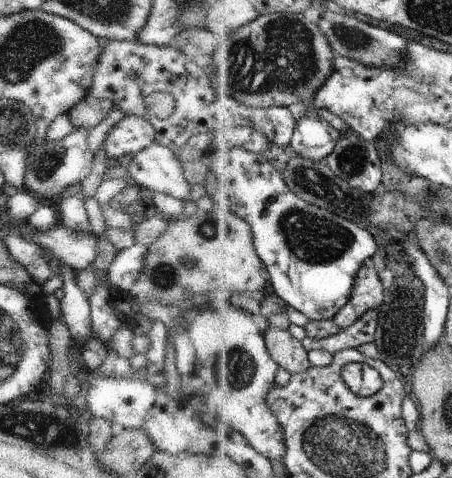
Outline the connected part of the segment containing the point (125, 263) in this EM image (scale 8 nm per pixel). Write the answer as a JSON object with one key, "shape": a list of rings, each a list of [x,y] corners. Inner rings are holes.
{"shape":[[[135,243],[128,249],[118,252],[109,266],[107,280],[113,288],[128,292],[143,270],[148,247]]]}

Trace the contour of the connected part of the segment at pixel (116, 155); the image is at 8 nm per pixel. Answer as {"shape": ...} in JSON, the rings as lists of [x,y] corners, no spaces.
{"shape":[[[129,115],[109,131],[103,148],[107,158],[120,161],[122,156],[134,156],[152,142],[155,142],[152,124],[144,118]]]}

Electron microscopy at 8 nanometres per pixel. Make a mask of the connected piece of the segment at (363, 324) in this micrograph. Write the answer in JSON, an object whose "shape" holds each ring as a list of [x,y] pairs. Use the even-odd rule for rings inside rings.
{"shape":[[[374,309],[351,328],[342,329],[338,334],[326,339],[314,340],[307,337],[303,344],[308,351],[321,349],[335,356],[347,349],[360,348],[362,344],[374,343],[377,340],[378,328],[379,312]]]}

